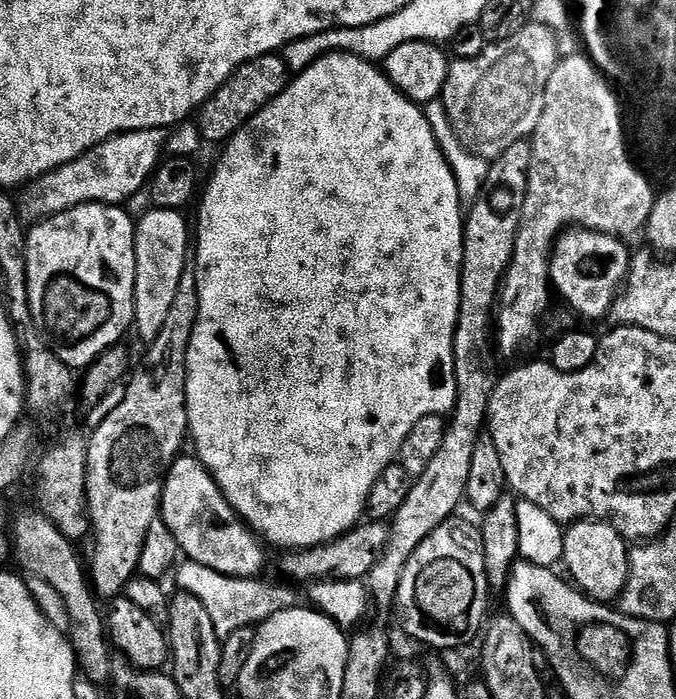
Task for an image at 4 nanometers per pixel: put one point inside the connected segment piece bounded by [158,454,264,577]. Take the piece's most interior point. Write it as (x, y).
(192, 506)

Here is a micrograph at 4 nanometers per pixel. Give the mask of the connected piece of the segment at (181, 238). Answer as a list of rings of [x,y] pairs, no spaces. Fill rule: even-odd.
[[[152,208],[141,220],[135,221],[136,226],[136,281],[134,282],[134,328],[140,331],[144,342],[150,342],[160,333],[162,322],[174,306],[174,298],[180,289],[184,277],[184,259],[190,256],[190,224],[183,220],[179,211],[170,208]]]

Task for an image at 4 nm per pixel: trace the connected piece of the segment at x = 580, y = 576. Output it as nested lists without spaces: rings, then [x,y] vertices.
[[[585,518],[573,521],[564,528],[563,564],[568,568],[571,583],[591,600],[612,602],[628,580],[630,548],[620,531],[607,521]]]

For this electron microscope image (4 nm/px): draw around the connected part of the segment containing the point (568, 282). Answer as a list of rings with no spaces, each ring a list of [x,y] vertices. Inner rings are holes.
[[[569,227],[556,237],[556,244],[552,248],[552,263],[550,265],[550,283],[555,295],[565,300],[574,311],[588,320],[598,320],[613,309],[618,293],[628,274],[630,251],[623,239],[609,236],[606,232],[592,232],[589,228]]]

